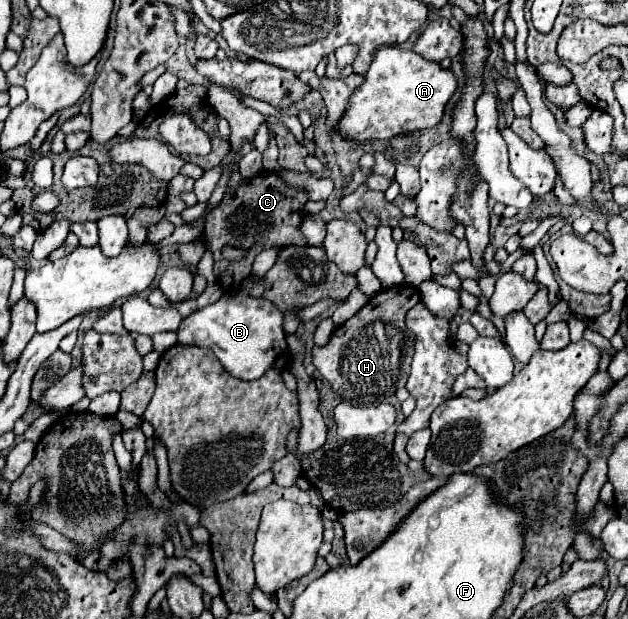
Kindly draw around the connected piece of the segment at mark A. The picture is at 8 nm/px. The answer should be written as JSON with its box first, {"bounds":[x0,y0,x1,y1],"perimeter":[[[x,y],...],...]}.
{"bounds":[339,49,457,141],"perimeter":[[[381,49],[365,73],[365,83],[353,93],[349,111],[339,123],[339,131],[355,141],[367,141],[391,139],[401,131],[435,127],[455,91],[457,77],[451,69],[443,69],[439,63],[427,61],[415,51]]]}

